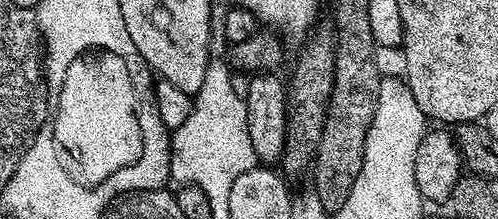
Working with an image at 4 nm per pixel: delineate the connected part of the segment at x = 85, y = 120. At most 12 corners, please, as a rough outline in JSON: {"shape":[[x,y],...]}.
{"shape":[[71,61],[54,142],[90,186],[142,153],[128,66]]}

